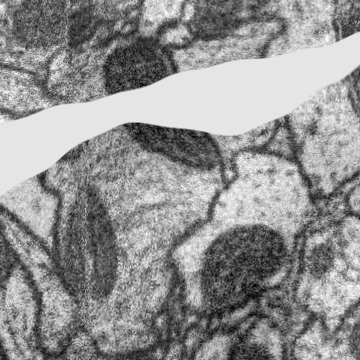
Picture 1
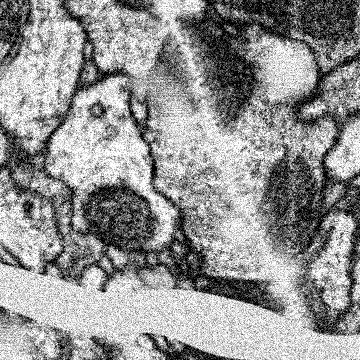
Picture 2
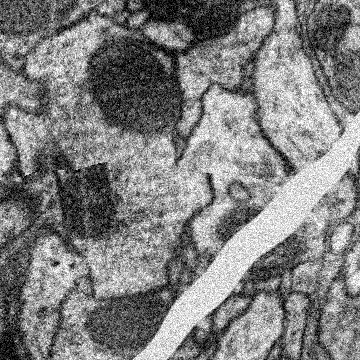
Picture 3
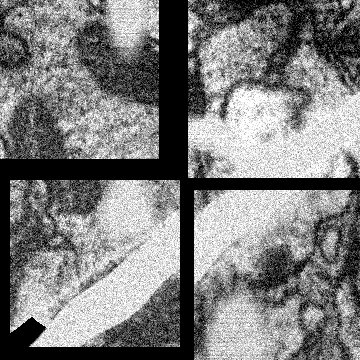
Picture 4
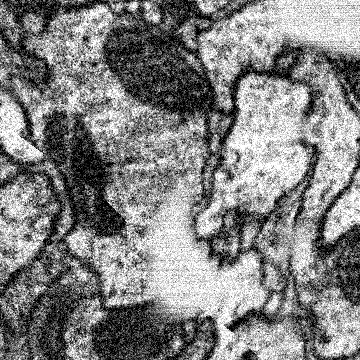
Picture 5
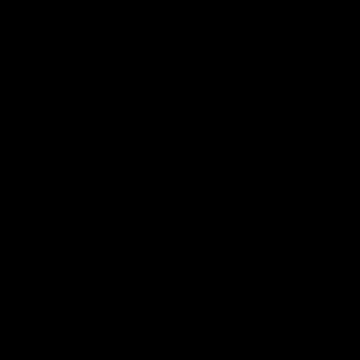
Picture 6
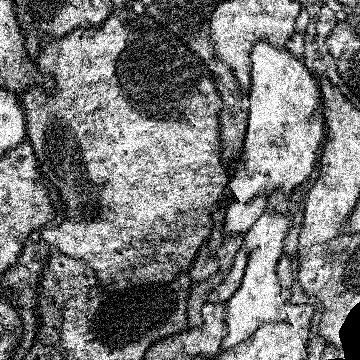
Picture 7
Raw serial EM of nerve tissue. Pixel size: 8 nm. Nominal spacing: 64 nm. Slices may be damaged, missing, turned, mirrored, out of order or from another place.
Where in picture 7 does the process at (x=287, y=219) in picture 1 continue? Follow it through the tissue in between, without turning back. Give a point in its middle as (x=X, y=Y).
(x=280, y=148)

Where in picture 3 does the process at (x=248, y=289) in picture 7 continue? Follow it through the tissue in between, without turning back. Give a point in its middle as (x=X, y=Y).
(x=242, y=350)

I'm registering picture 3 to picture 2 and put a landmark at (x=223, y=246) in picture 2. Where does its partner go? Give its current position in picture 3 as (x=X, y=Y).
(x=140, y=256)

